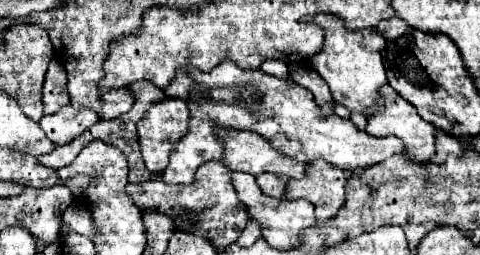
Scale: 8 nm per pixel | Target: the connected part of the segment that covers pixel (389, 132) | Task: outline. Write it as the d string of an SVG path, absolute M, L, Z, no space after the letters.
M384 84L380 88L380 98L384 102L384 108L382 110L374 110L372 114L368 114L368 122L366 122L366 132L370 136L376 136L376 138L384 138L384 136L398 136L404 144L406 144L406 150L416 158L416 160L428 160L432 154L434 154L434 126L426 120L422 120L418 114L416 114L416 108L406 102L400 94L396 94L396 90L392 90L392 86Z

